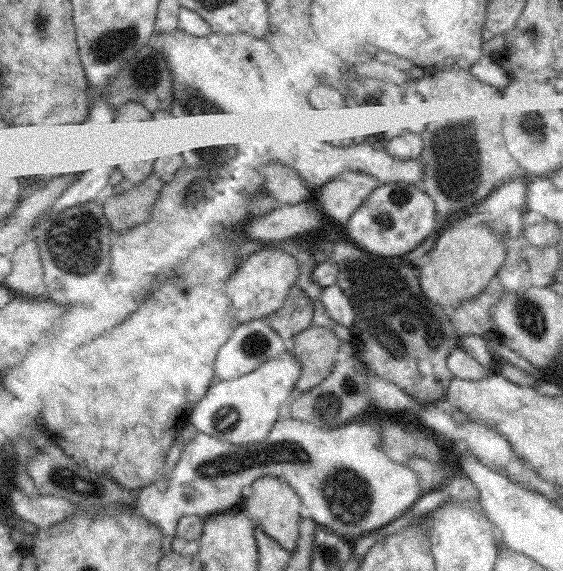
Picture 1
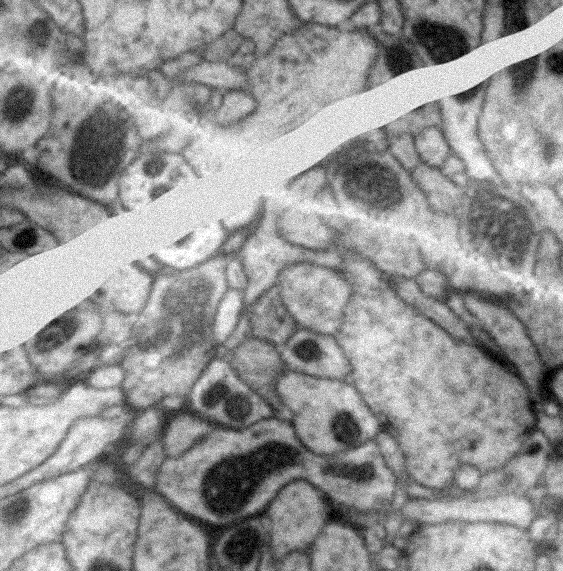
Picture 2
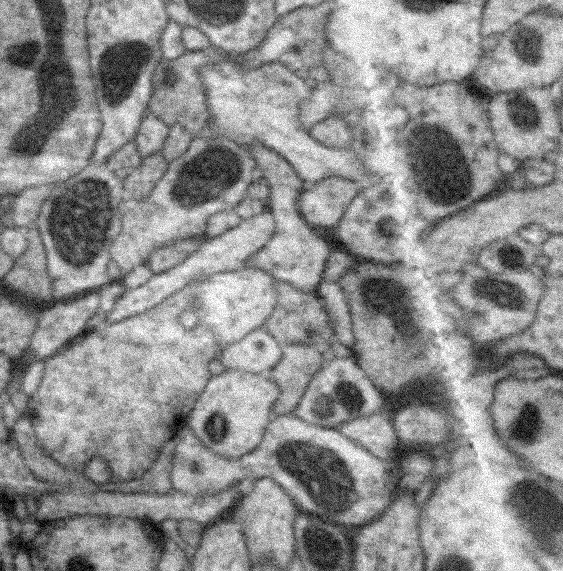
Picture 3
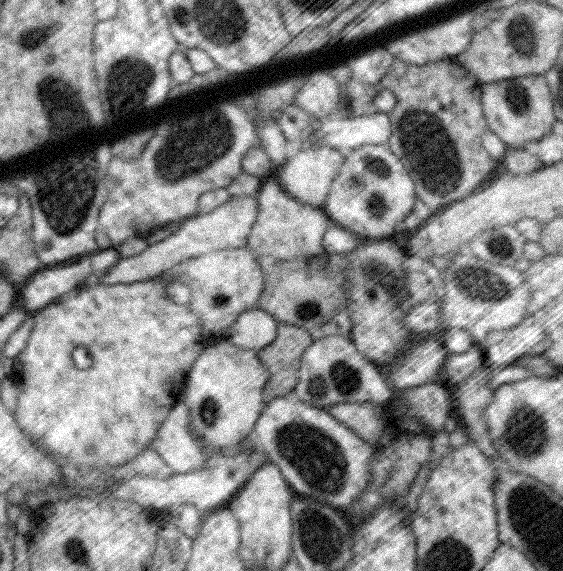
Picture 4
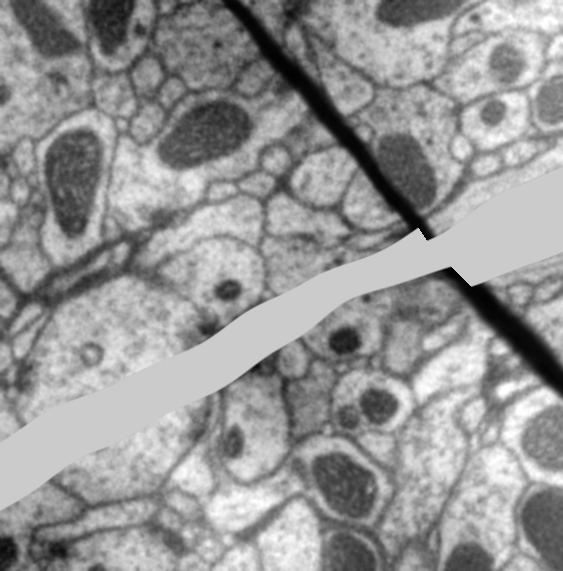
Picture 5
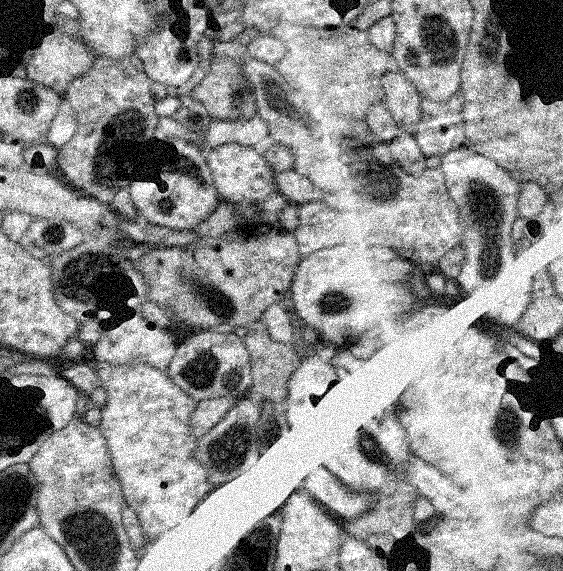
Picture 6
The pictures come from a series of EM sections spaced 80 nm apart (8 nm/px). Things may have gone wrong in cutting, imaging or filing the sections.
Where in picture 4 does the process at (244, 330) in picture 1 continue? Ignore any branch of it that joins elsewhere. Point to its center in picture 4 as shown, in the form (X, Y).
(256, 328)

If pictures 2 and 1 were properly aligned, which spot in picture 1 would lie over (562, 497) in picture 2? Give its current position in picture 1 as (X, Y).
(10, 500)

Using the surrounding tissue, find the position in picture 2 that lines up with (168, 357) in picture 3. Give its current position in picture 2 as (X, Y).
(394, 363)

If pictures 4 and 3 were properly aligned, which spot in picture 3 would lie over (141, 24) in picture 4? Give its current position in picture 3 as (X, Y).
(133, 6)

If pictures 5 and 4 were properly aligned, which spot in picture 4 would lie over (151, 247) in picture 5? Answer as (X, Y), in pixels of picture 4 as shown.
(140, 259)

